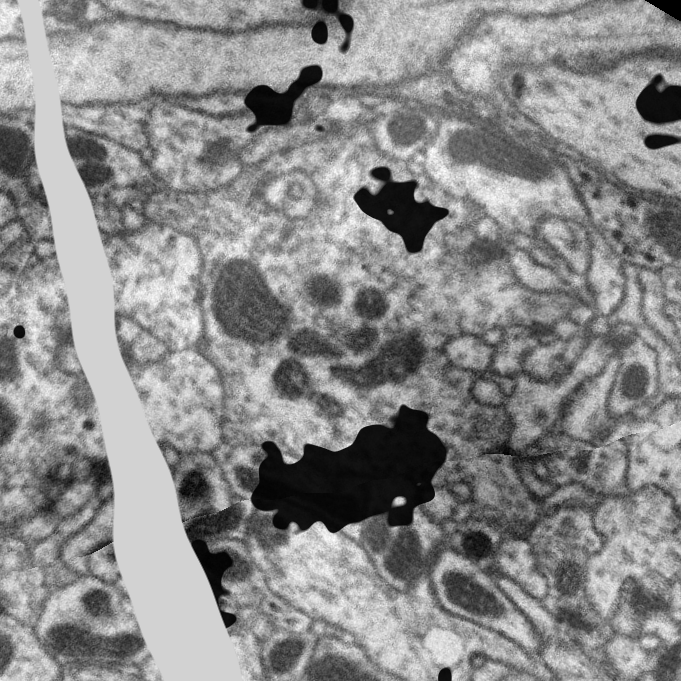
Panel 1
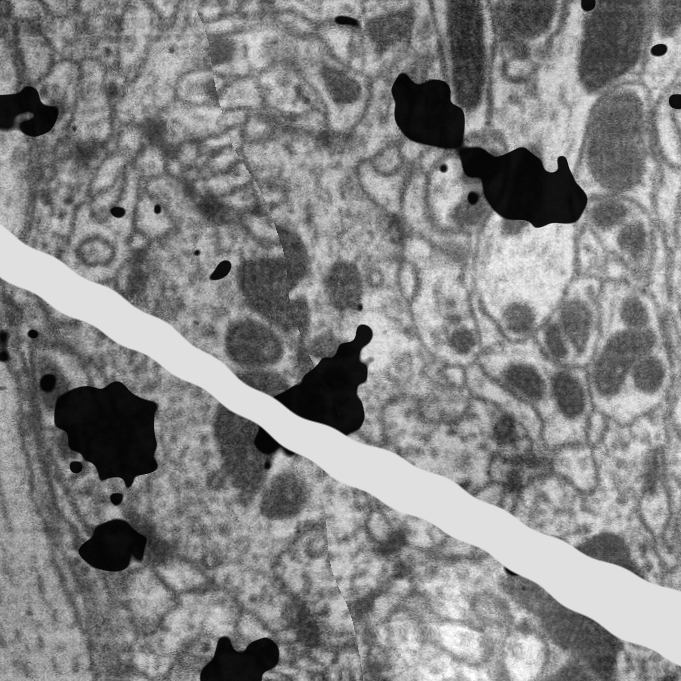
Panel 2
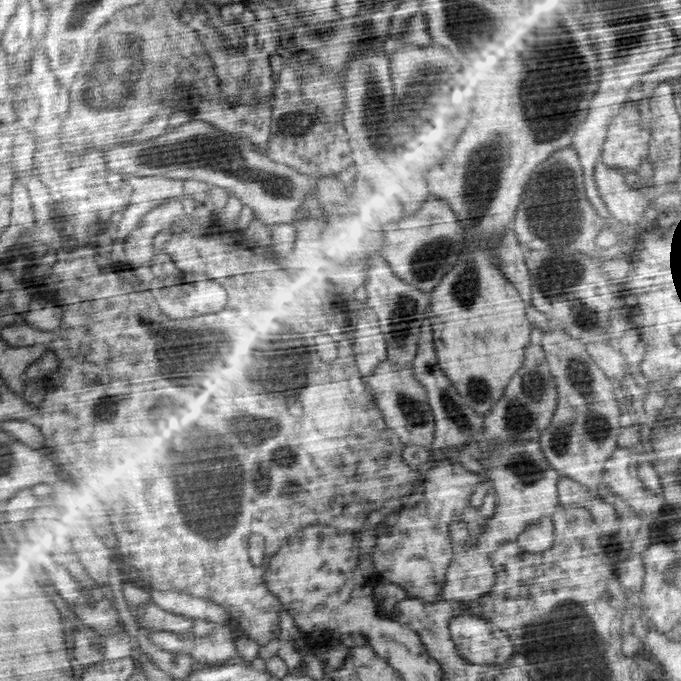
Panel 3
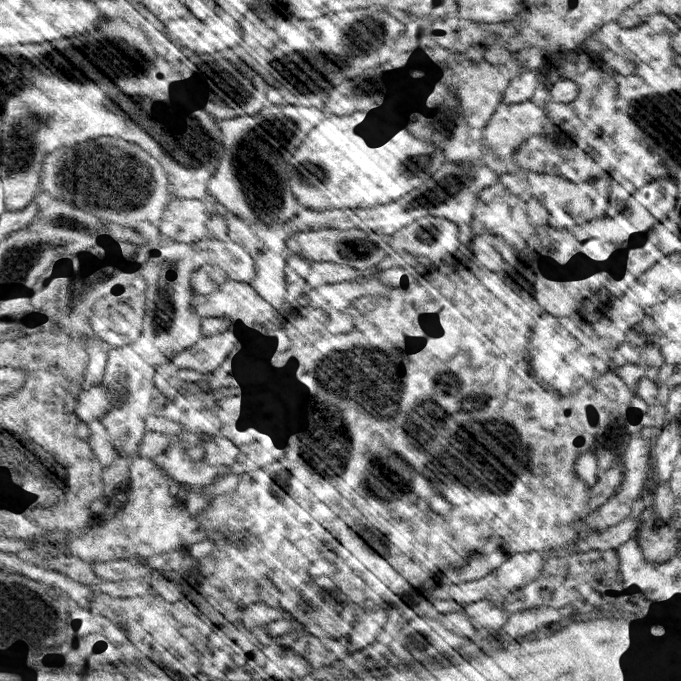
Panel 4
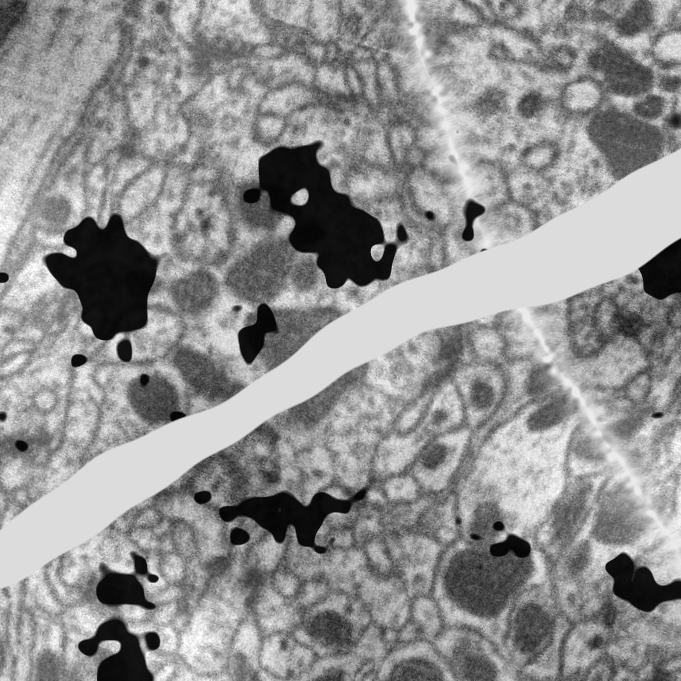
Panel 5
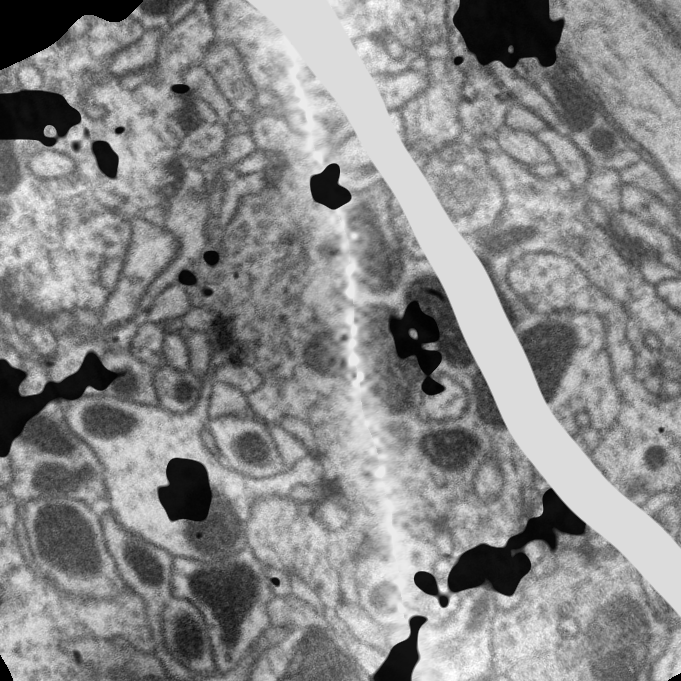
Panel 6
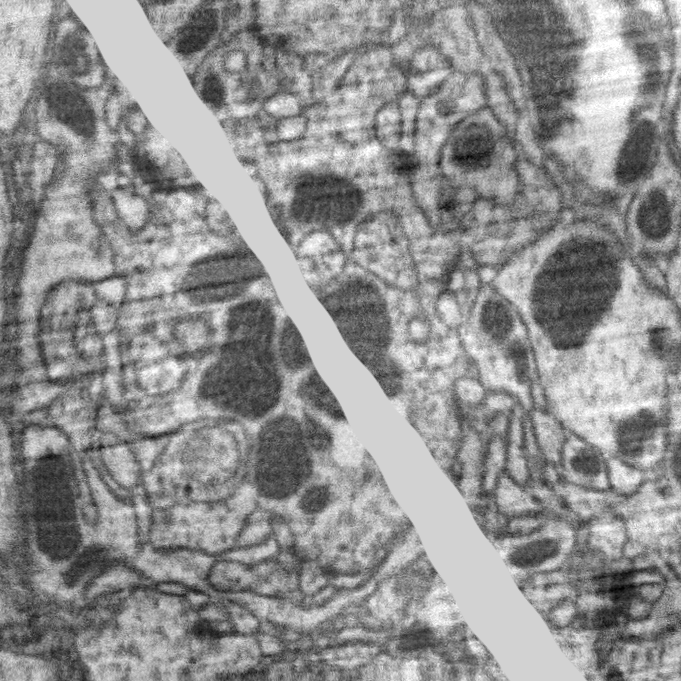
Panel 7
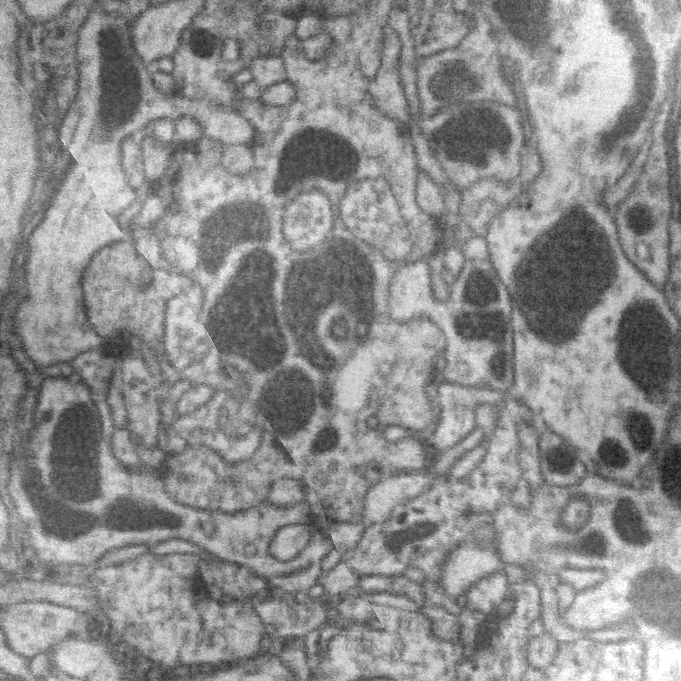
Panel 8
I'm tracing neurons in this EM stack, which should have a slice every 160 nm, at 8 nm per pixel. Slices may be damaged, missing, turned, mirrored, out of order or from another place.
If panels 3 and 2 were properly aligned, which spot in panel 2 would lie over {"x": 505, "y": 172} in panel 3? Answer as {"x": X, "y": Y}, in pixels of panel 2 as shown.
{"x": 569, "y": 112}

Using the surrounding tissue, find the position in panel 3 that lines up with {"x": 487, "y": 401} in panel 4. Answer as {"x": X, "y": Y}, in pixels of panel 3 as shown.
{"x": 263, "y": 503}

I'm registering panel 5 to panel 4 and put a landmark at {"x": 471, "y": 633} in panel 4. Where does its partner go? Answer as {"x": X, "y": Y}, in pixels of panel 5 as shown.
{"x": 84, "y": 176}

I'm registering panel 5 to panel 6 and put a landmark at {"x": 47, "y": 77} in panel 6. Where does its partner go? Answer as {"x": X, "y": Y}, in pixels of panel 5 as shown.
{"x": 557, "y": 8}

